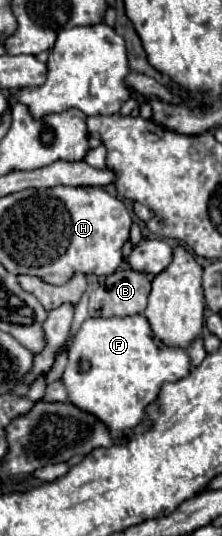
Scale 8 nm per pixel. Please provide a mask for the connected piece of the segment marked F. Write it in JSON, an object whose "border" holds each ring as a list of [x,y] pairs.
{"border":[[[128,315],[128,317],[110,317],[110,319],[86,319],[78,333],[74,335],[72,347],[68,351],[68,365],[62,375],[68,401],[84,411],[90,411],[102,419],[110,431],[126,433],[142,423],[144,411],[150,403],[158,399],[160,387],[166,381],[178,381],[182,375],[190,373],[190,357],[180,347],[168,347],[152,335],[152,329],[144,315]]]}

